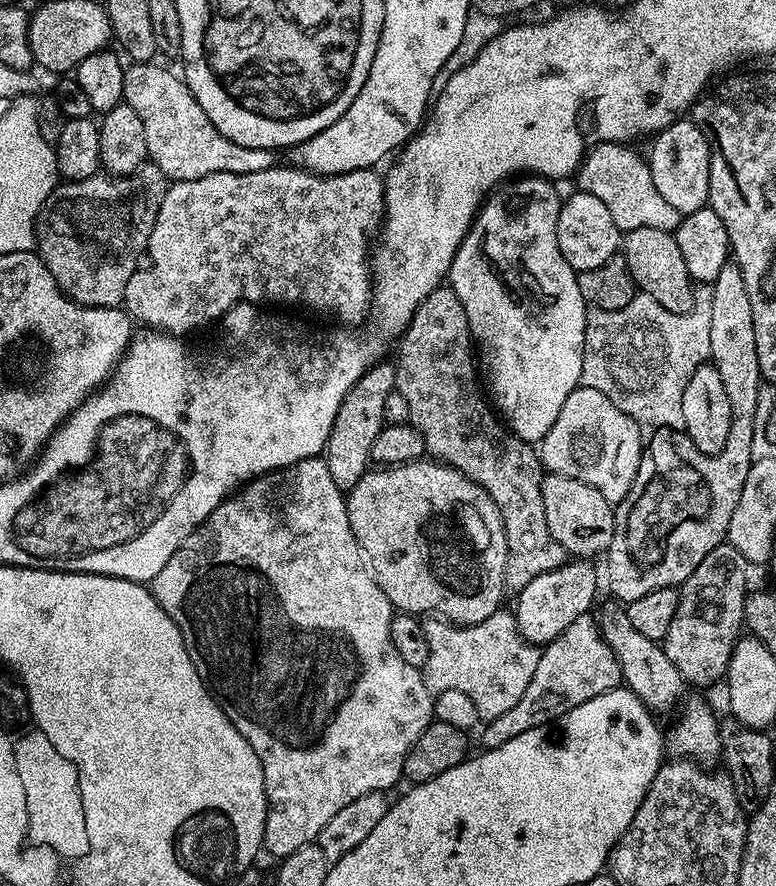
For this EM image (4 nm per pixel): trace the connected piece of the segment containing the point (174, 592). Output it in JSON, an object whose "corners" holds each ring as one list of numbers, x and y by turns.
{"corners":[[311,456,297,464,291,464,285,468,275,468,273,472,265,472,264,475,248,481,239,490,233,491,185,538,182,546,178,546,178,550,174,550,174,554,170,554,170,562,166,562,166,566,162,566,162,570,158,570,158,574,150,581,150,591,152,597,158,602,158,606,162,610,166,610,166,614,172,619,174,626,178,626,178,630,182,634,182,642,190,654,190,662,194,662,202,682,208,687,208,692,216,699,218,706,226,714,226,718,230,718,230,722,234,722,238,734,242,734,242,738,246,738,246,742,250,742,250,746,254,746,254,754,258,754,258,762,262,762,264,789,268,799,266,822,264,823,264,842,262,845,265,853,269,852,270,855,276,856,275,858,283,858,294,854,294,850,313,843,316,835,322,830,322,826,326,826,326,822,330,822,330,818,334,818,334,814,338,814,338,810,343,810,349,802,354,802,354,798,362,798,362,794,370,794,371,792,387,793,389,791,388,788,394,787,398,782,401,783,404,775,404,759,410,750,410,746,414,746,414,742,418,742,422,730,426,730,426,726,432,723,434,719,432,714,434,693,426,690,426,682,424,681,421,669,406,663,398,654,398,650,394,650,394,642,390,642,390,622,394,615,392,603,386,598,386,594,382,594,382,590,372,576,364,559,364,554,354,538,354,530,350,530,348,501,345,493,340,492,338,486,334,486,334,478,330,478,330,466,326,466,323,458]]}

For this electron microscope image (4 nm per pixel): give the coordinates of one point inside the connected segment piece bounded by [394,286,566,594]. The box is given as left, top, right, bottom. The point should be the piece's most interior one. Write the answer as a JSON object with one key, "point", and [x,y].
{"point":[435,371]}

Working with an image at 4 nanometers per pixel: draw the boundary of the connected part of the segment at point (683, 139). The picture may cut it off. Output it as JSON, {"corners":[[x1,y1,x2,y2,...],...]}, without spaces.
{"corners":[[681,118,655,133,652,142,652,153,647,153,646,159,654,186,658,186,658,194,662,194,662,198,666,198,666,202,670,202,670,206,682,214,705,207,710,190,712,161,712,144,705,129,691,119]]}

